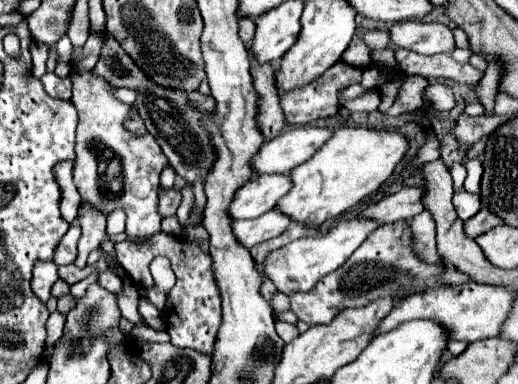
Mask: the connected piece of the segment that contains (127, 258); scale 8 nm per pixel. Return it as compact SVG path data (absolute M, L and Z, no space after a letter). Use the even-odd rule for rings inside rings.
M158 232L144 242L120 242L116 244L116 258L124 272L130 276L130 280L140 288L154 286L154 280L150 276L148 264L154 256L166 256L172 264L172 270L176 274L176 286L170 290L164 316L168 324L170 342L178 348L190 348L200 354L212 356L214 354L214 342L216 334L222 322L221 298L218 286L212 278L212 259L200 246L198 240L188 240L184 236L170 236L166 232Z

